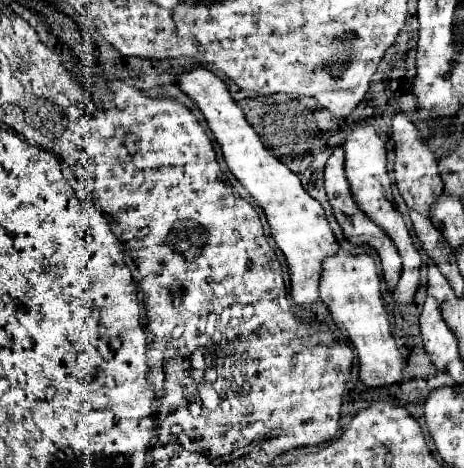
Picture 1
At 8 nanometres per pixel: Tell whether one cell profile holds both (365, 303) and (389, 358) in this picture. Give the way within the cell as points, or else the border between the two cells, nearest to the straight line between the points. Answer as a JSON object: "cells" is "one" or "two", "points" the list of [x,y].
{"cells":"one","points":[[372,333]]}

